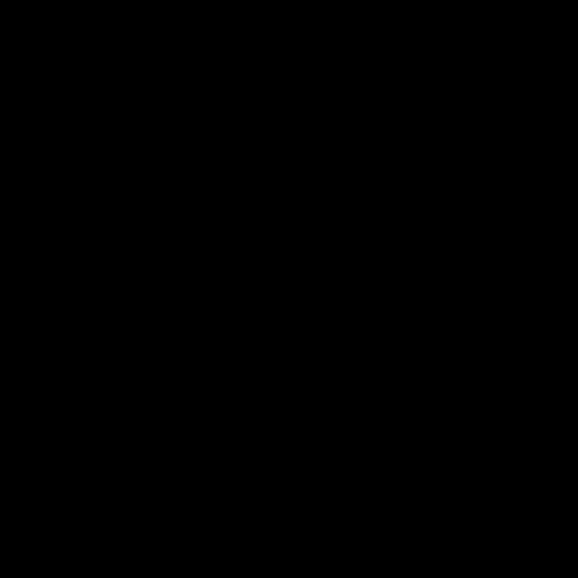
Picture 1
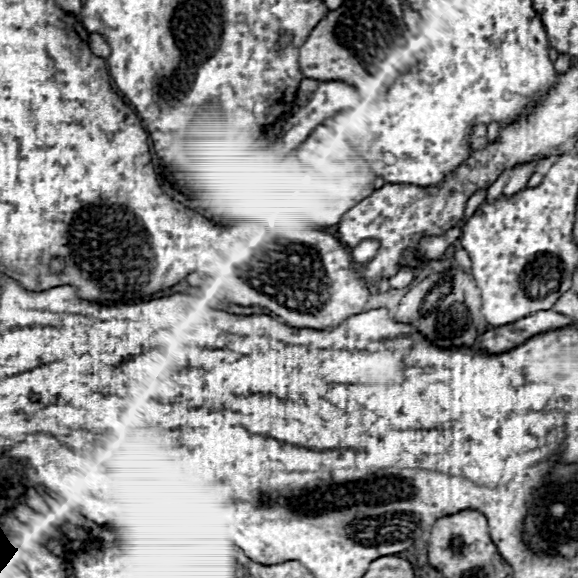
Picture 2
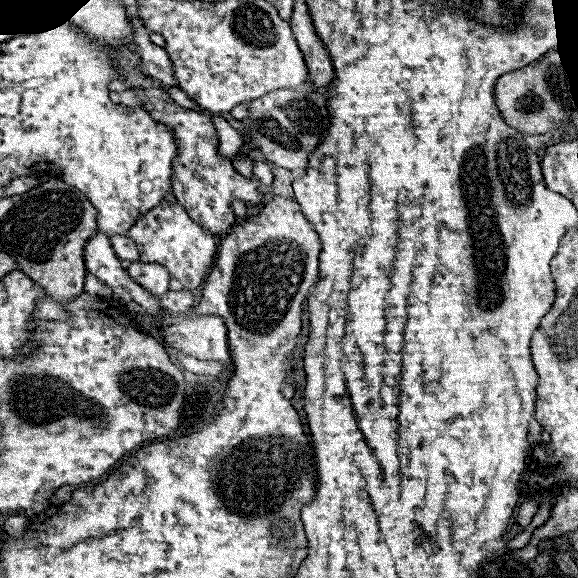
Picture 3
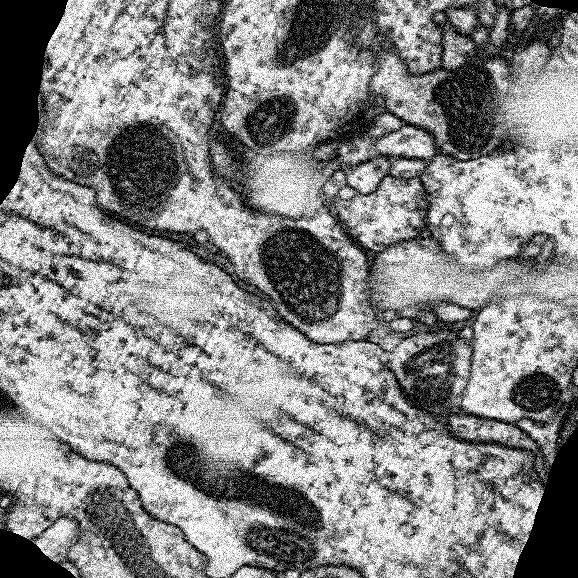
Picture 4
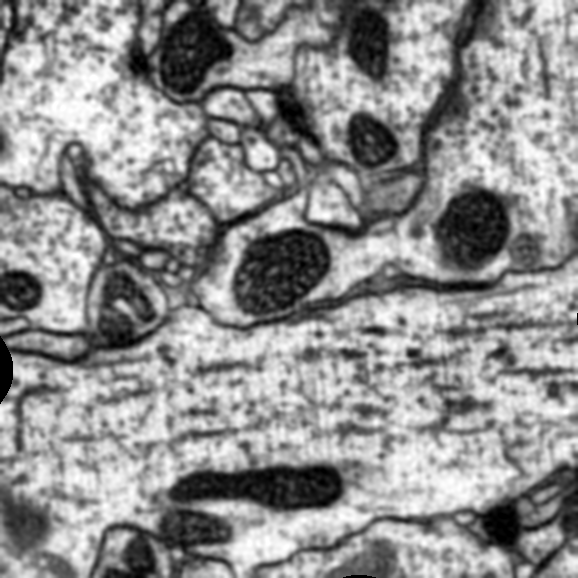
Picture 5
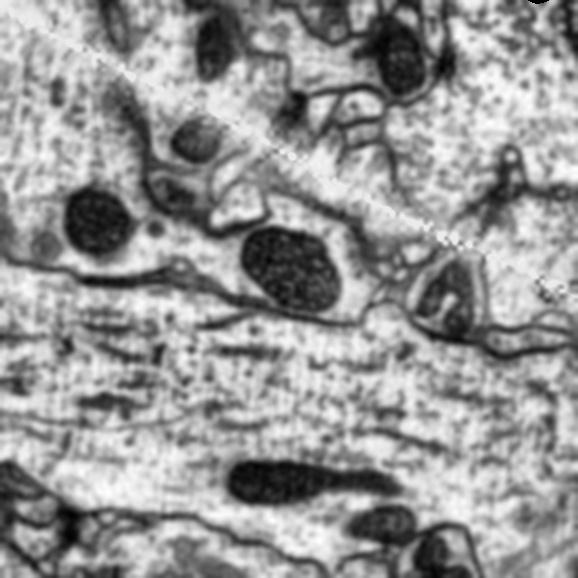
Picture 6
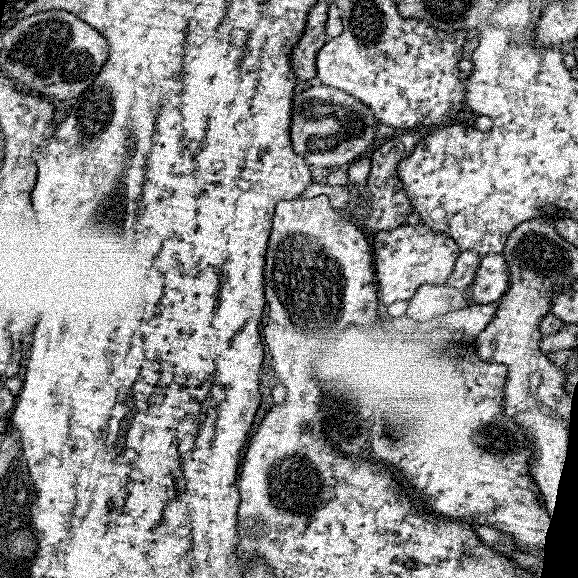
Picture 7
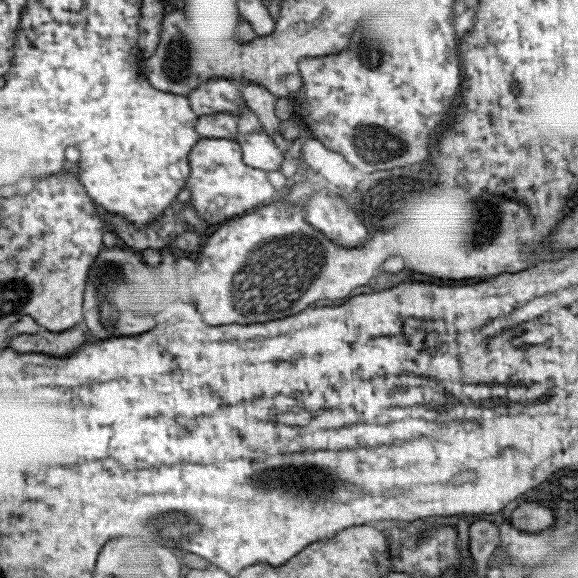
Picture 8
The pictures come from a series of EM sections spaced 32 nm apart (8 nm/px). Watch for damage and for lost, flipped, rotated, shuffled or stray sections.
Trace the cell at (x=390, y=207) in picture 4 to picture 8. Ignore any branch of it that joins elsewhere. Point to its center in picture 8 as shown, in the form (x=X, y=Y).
(x=222, y=187)

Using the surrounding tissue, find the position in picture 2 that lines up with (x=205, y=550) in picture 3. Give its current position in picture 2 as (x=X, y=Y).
(x=37, y=187)

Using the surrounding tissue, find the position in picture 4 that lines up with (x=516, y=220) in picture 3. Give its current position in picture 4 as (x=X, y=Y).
(x=234, y=521)

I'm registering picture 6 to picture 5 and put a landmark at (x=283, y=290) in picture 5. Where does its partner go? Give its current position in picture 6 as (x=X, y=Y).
(x=287, y=287)

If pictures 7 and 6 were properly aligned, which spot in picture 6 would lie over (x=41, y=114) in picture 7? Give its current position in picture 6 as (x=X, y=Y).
(x=374, y=575)

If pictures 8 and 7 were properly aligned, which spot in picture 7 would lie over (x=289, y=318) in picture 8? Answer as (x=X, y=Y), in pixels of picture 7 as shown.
(x=261, y=280)

